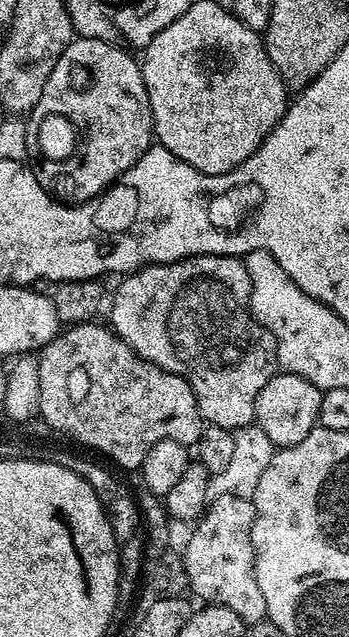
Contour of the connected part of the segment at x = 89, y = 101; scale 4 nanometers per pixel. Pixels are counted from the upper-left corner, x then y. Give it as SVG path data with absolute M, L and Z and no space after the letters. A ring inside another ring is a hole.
M74 38L65 52L69 54L69 59L81 59L93 65L97 79L91 91L85 95L85 89L81 87L81 95L73 95L69 91L71 83L67 75L67 61L58 61L55 69L51 69L51 77L47 77L47 85L43 85L43 97L39 97L35 108L37 111L65 111L65 115L73 115L73 119L81 123L81 131L85 131L85 143L81 143L85 163L81 163L81 155L77 155L77 163L65 163L65 175L40 175L37 178L49 179L49 183L41 188L66 205L80 205L98 198L106 187L116 183L121 172L143 157L155 139L141 64L128 55L130 52L124 46L117 46L116 42ZM121 147L125 147L125 151L121 151ZM101 171L105 171L105 175L100 176Z

